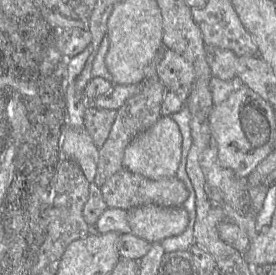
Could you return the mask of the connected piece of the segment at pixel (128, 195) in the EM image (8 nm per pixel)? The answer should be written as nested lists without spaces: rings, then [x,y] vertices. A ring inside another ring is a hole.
[[[122,168],[100,187],[108,208],[129,210],[143,205],[178,207],[189,196],[177,176],[151,180]]]

